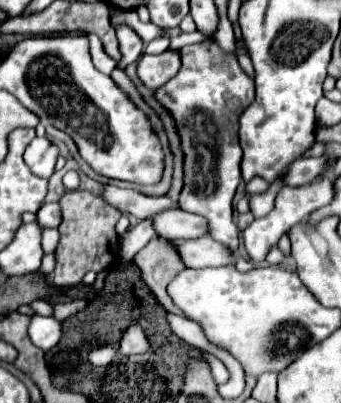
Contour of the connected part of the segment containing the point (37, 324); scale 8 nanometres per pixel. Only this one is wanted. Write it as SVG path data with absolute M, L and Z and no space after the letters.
M34 315L30 321L28 333L30 333L30 339L36 347L40 347L42 351L48 351L54 345L58 345L58 341L62 337L62 323L54 317Z

